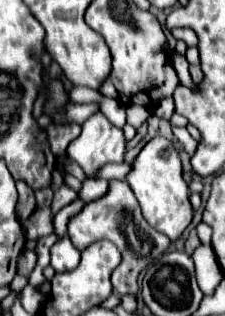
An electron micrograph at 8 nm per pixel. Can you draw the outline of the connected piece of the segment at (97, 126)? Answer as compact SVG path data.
M95 113L83 123L81 135L71 141L67 153L81 165L87 177L95 179L103 165L123 163L125 145L123 131L111 125L103 113Z

